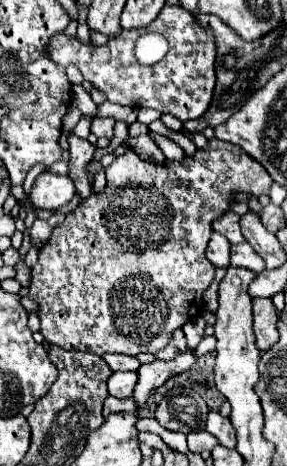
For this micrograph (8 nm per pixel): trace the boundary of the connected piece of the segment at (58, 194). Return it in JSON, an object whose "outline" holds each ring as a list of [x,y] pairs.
{"outline":[[[49,170],[41,172],[31,188],[31,204],[43,210],[57,210],[71,202],[75,196],[75,184],[69,176],[59,176]]]}

